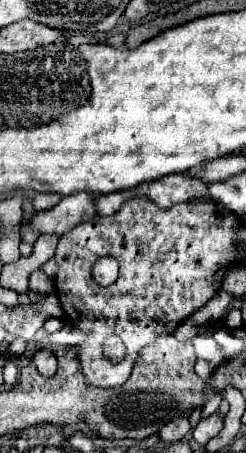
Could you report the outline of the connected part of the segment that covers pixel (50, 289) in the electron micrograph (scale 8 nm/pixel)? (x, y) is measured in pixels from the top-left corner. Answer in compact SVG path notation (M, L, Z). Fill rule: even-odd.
M34 271L30 277L30 291L38 293L38 295L56 295L56 287L54 281L50 277L46 277L44 271Z

